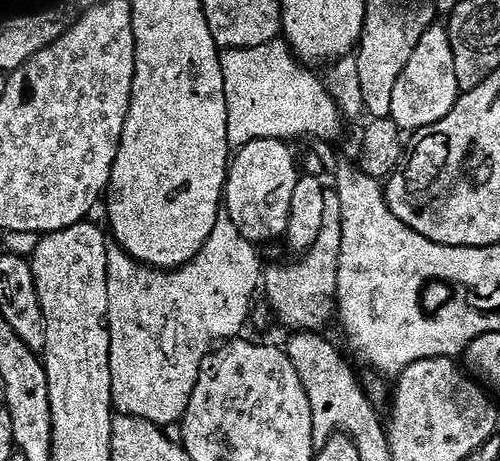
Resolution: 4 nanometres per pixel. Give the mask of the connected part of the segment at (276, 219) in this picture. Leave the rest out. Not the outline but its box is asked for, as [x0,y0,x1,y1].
[224,139,300,243]

